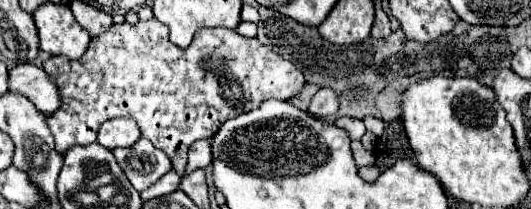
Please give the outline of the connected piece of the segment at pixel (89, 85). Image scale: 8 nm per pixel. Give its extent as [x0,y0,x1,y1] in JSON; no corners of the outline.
[44,18,306,174]

